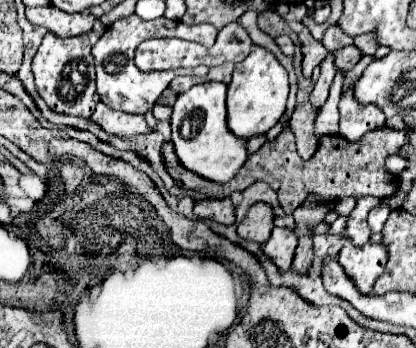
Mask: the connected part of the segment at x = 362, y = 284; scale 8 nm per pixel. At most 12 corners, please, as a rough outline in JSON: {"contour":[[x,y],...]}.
{"contour":[[382,242],[354,246],[338,262],[360,292],[370,294],[388,262]]}

